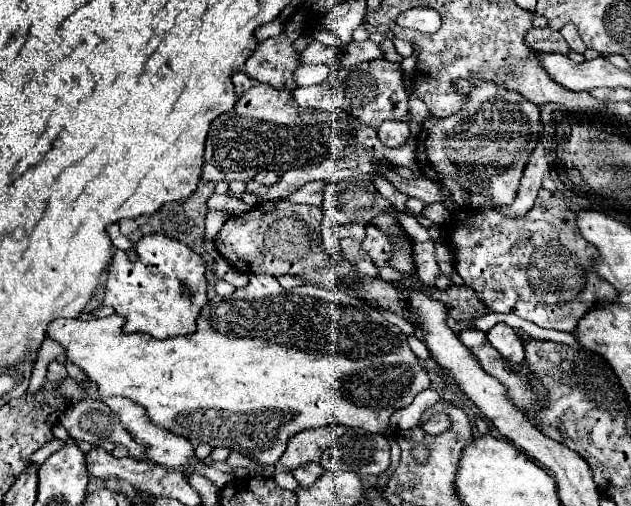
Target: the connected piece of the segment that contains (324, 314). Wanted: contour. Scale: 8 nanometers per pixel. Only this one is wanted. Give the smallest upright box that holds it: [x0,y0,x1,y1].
[47,275,430,467]

